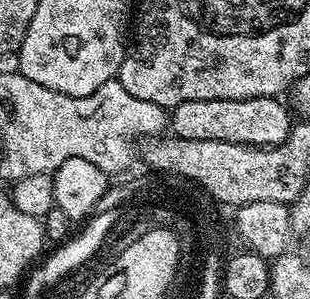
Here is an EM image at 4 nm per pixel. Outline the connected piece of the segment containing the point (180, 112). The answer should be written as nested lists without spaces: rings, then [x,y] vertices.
[[[273,96],[244,98],[243,100],[197,100],[184,102],[172,109],[168,124],[173,135],[181,140],[219,140],[250,144],[253,148],[274,148],[288,138],[292,127],[292,112]]]

